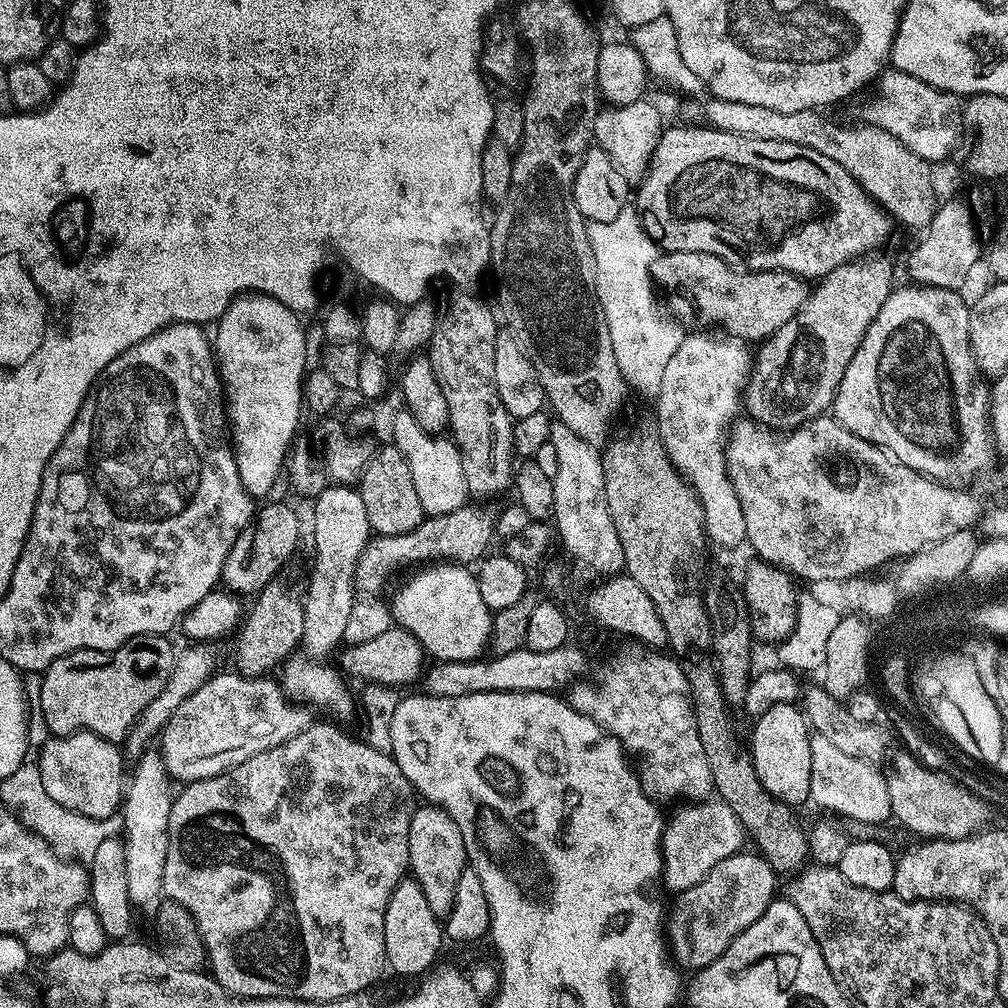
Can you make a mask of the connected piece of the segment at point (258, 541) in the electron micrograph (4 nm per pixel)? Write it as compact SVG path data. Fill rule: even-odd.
M268 504L253 515L250 523L238 534L226 562L222 566L222 584L227 591L244 598L255 597L267 584L277 579L284 563L300 544L300 516L288 504Z

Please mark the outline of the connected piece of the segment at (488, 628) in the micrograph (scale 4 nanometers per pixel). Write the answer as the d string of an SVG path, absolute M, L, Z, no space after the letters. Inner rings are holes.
M451 562L421 568L424 569L414 573L390 600L393 621L409 632L433 661L477 659L492 634L493 613L482 602L475 575L465 565Z

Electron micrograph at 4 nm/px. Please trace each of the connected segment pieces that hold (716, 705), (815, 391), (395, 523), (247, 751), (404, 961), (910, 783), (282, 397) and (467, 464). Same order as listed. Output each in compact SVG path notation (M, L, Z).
M700 654L689 659L687 661L689 664L686 664L686 675L688 677L688 690L692 698L694 718L698 726L698 738L702 738L702 751L706 753L706 762L710 762L710 774L712 775L715 795L723 800L726 806L730 806L730 810L734 810L734 814L740 820L740 825L750 837L751 843L753 840L757 844L755 847L758 849L759 855L770 862L770 866L777 874L784 874L784 872L799 873L810 860L808 833L805 825L802 826L796 821L796 816L792 813L795 812L793 805L782 803L778 798L774 798L774 794L770 794L770 790L766 790L766 786L762 786L762 782L758 778L758 770L754 770L749 745L746 743L745 737L743 740L736 733L735 726L732 725L732 716L728 713L730 704L724 698L718 669L715 663L709 657L707 660L706 657L707 655Z
M865 254L819 277L808 301L767 340L759 345L754 367L742 393L747 415L768 428L791 430L831 409L836 391L862 342L870 322L878 318L882 302L894 287L892 264L880 254Z
M391 442L385 444L385 448L377 447L368 459L364 473L358 481L358 489L363 505L366 506L366 516L369 519L371 531L378 536L397 536L414 530L424 520L426 513L422 510L422 502L418 499L418 490L414 487L414 478L410 475L410 466L402 450L398 450Z
M235 670L224 672L221 676L219 674L209 676L207 682L174 710L174 714L161 732L160 753L169 777L184 784L205 780L206 777L217 776L226 769L240 765L263 750L273 749L274 746L296 737L312 722L312 717L306 710L308 708L300 705L302 704L292 701L283 687L277 681L276 683L272 681L272 678L249 678Z
M403 878L394 886L394 894L390 894L390 902L386 906L384 929L387 967L391 971L393 968L400 976L420 978L433 967L431 964L435 962L436 955L440 952L442 920L434 914L434 910L430 910L426 894L422 894L422 886L418 886L416 880Z
M897 750L892 756L892 769L886 772L895 823L917 832L920 835L917 837L937 840L957 840L981 831L989 805L975 792L966 790L959 779L950 777L932 768L923 768L909 752Z
M241 294L230 302L230 306L220 315L220 319L215 321L214 324L214 329L216 328L216 340L214 336L214 355L220 369L220 383L224 385L226 415L230 425L230 440L234 445L236 465L238 466L238 474L242 478L242 486L254 498L260 498L260 496L266 495L267 492L275 486L276 479L281 479L288 448L298 435L298 429L296 429L296 427L300 424L300 412L302 413L304 377L306 375L306 369L309 367L308 340L304 337L304 328L300 325L300 320L301 317L297 315L297 313L290 311L286 306L282 306L282 302L278 302L274 298L259 294Z
M471 291L457 292L460 293L450 297L448 305L442 308L437 315L434 334L427 345L426 354L431 358L434 370L438 374L442 394L446 394L448 428L462 458L462 470L466 474L469 493L476 498L490 498L488 496L502 491L507 484L509 487L514 480L514 467L512 468L512 460L514 461L512 425L514 421L506 410L506 406L502 406L498 398L498 386L494 382L494 346L498 331L498 316L491 307L488 309L478 297L471 296L468 293Z

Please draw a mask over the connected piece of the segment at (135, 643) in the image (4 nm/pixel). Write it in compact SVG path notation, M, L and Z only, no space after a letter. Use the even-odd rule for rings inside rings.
M167 635L141 636L127 640L122 646L107 652L106 650L78 650L65 656L59 656L50 666L44 669L38 680L40 706L38 713L45 720L52 736L69 736L71 732L93 732L103 740L113 742L127 741L131 730L140 716L162 694L166 682L176 665L177 649L172 649Z

